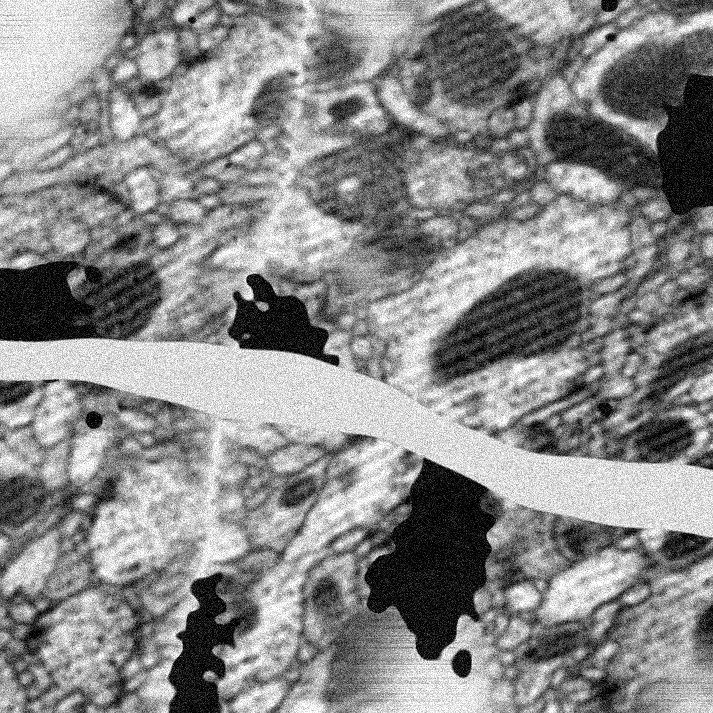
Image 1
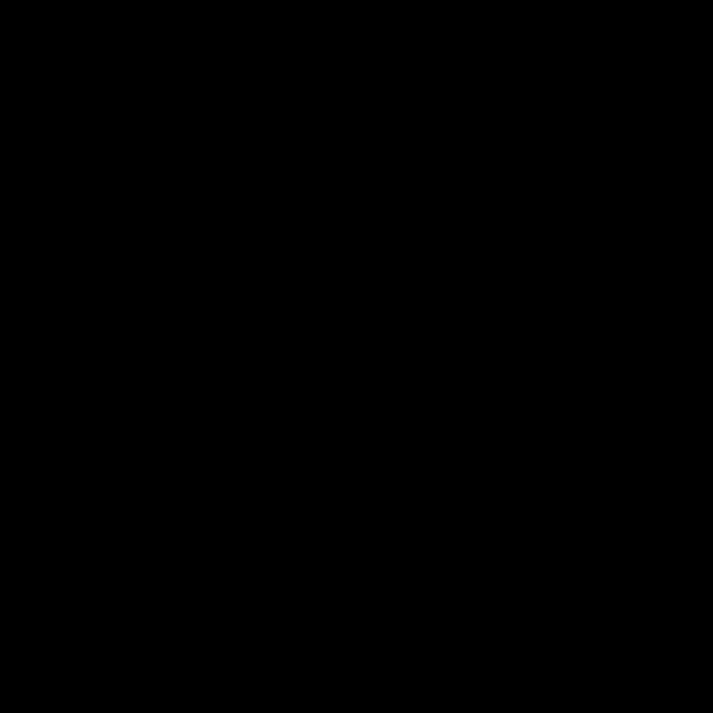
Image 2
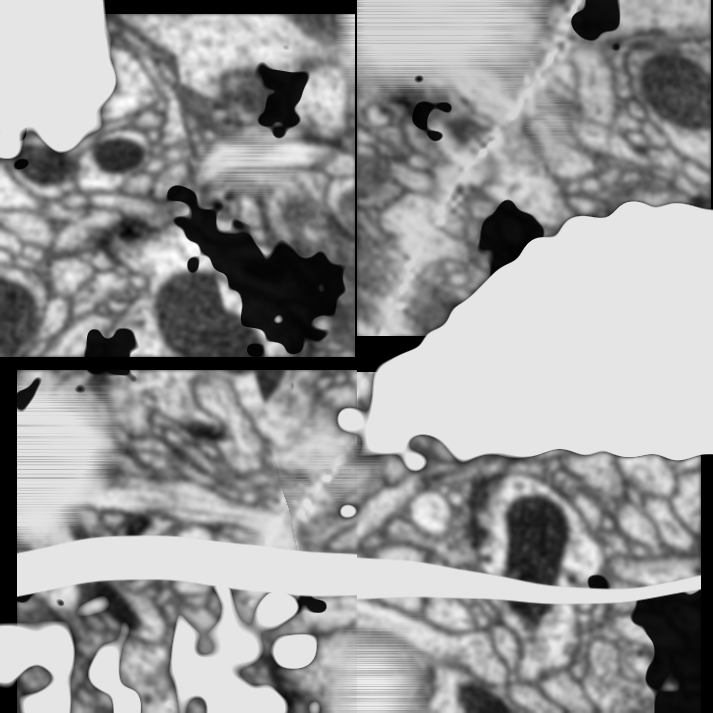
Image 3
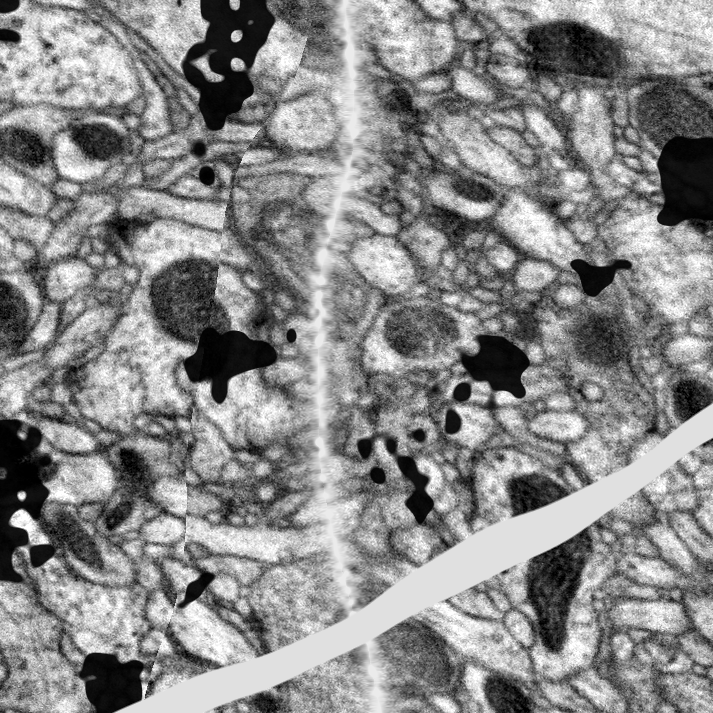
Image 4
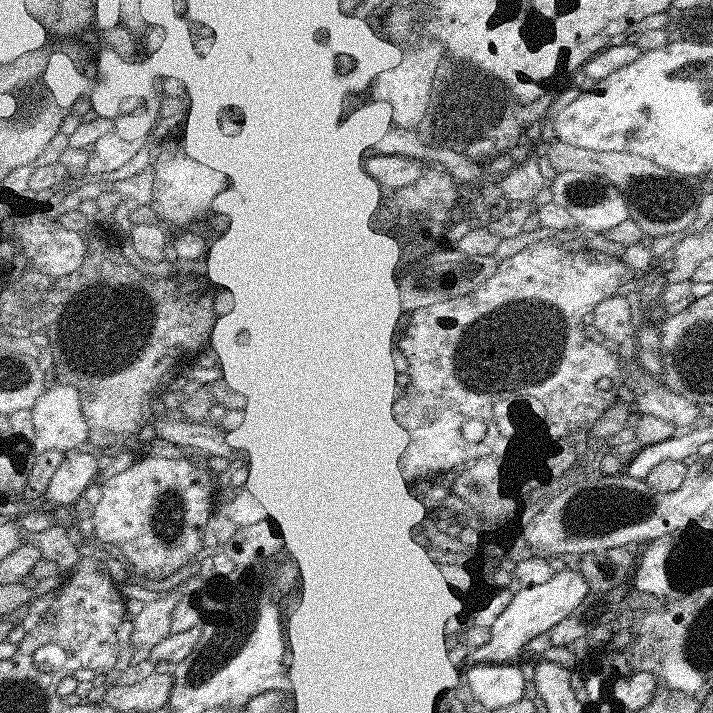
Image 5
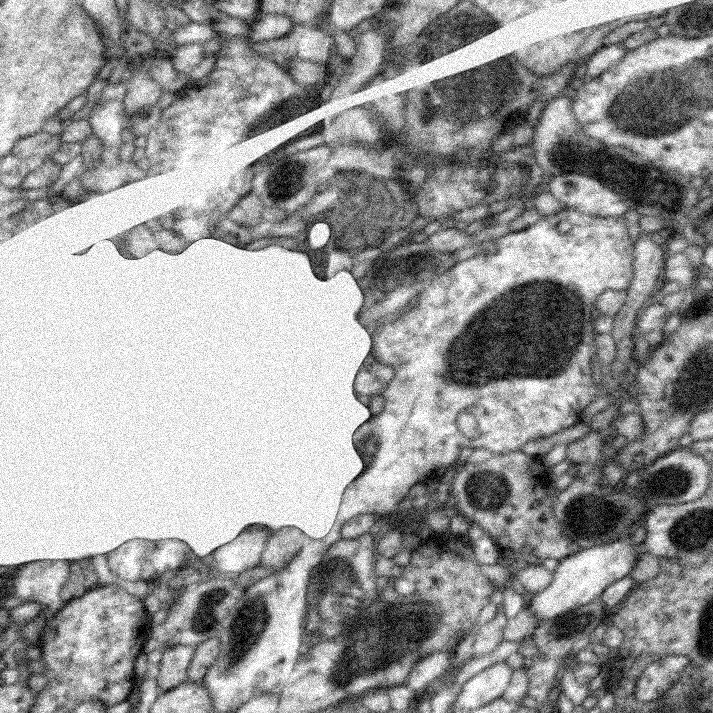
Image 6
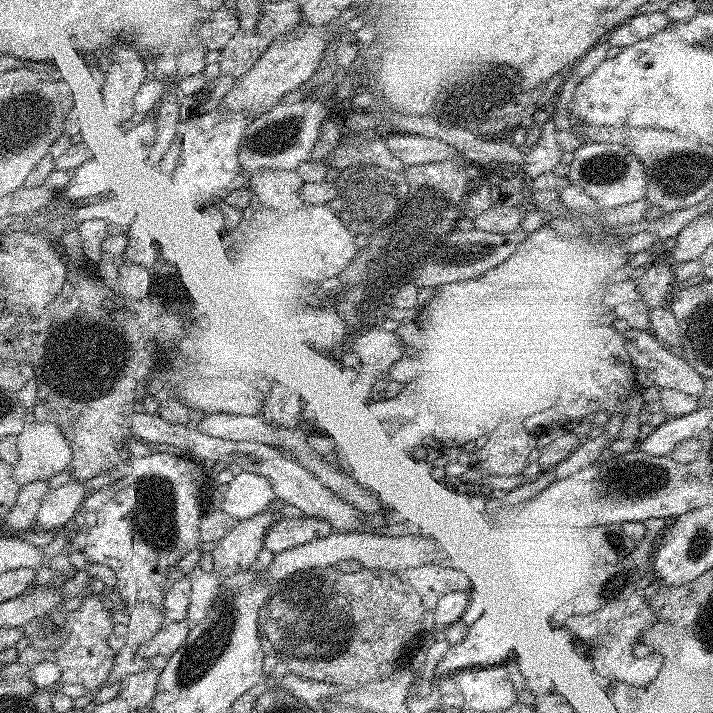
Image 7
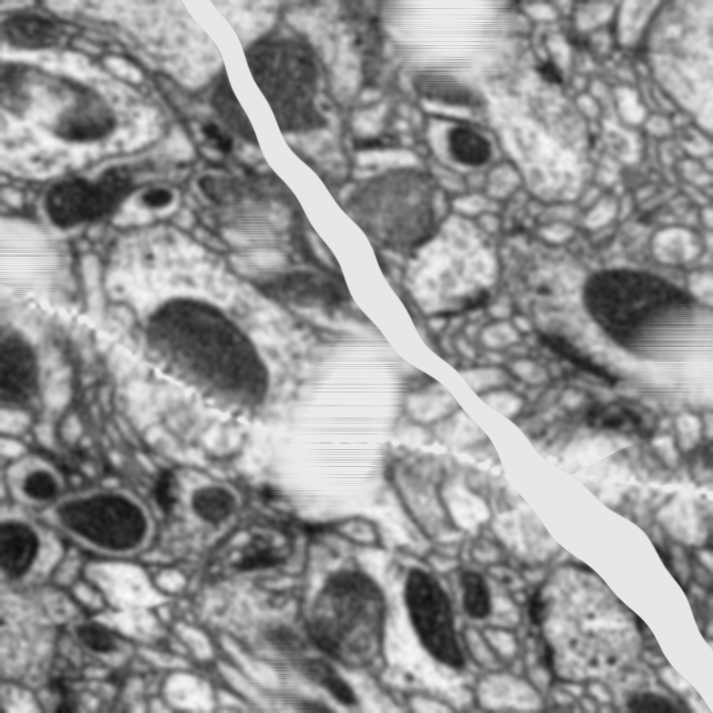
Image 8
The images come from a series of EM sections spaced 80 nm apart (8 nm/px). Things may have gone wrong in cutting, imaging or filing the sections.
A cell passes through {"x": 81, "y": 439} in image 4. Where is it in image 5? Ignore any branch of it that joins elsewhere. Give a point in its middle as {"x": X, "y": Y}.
{"x": 675, "y": 449}

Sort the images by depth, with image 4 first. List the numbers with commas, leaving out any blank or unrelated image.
4, 3, 7, 5, 8, 6, 1

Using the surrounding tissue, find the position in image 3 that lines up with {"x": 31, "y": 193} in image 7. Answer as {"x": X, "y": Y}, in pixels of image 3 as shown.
{"x": 661, "y": 154}

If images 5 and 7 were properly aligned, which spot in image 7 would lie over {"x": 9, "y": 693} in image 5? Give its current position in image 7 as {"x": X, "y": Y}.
{"x": 6, "y": 708}

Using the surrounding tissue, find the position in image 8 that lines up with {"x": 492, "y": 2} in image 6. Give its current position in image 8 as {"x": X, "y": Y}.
{"x": 249, "y": 22}

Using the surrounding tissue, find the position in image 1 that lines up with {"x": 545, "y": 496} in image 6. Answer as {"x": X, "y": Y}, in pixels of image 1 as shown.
{"x": 534, "y": 515}

